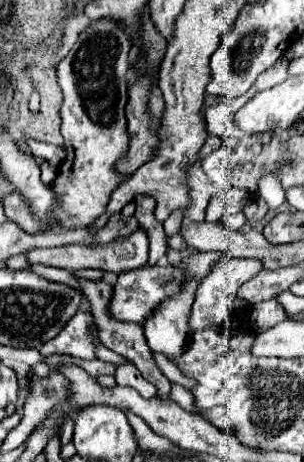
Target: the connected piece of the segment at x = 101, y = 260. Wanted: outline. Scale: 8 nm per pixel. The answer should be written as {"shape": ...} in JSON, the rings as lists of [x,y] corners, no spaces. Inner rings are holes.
{"shape":[[[137,228],[133,234],[125,238],[115,238],[109,244],[67,244],[61,248],[33,248],[27,252],[31,264],[47,264],[67,270],[81,270],[81,268],[99,268],[105,272],[127,272],[133,268],[141,268],[147,264],[149,256],[149,238],[143,228]]]}

